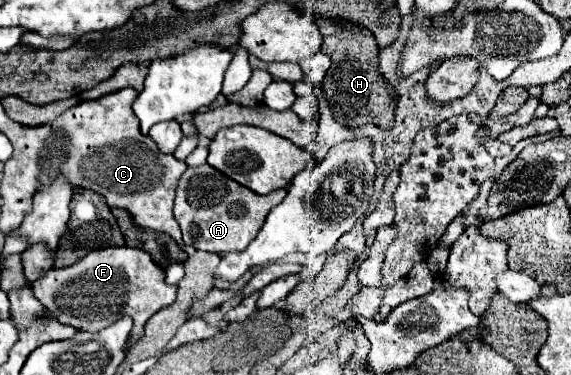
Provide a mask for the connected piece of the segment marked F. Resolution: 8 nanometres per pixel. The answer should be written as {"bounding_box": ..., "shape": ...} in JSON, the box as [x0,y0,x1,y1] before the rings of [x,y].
{"bounding_box":[33,247,177,345],"shape":[[[109,247],[91,251],[79,263],[65,269],[51,269],[33,283],[35,297],[45,307],[45,315],[71,325],[77,331],[101,331],[119,321],[121,315],[133,319],[131,345],[143,337],[147,319],[159,309],[171,305],[177,295],[175,285],[165,283],[165,273],[151,261],[145,251],[131,247]]]}

